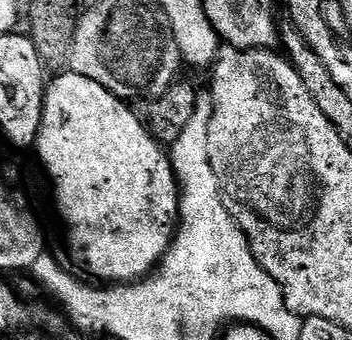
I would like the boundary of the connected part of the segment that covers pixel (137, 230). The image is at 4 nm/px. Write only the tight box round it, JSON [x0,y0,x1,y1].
[35,70,179,284]

